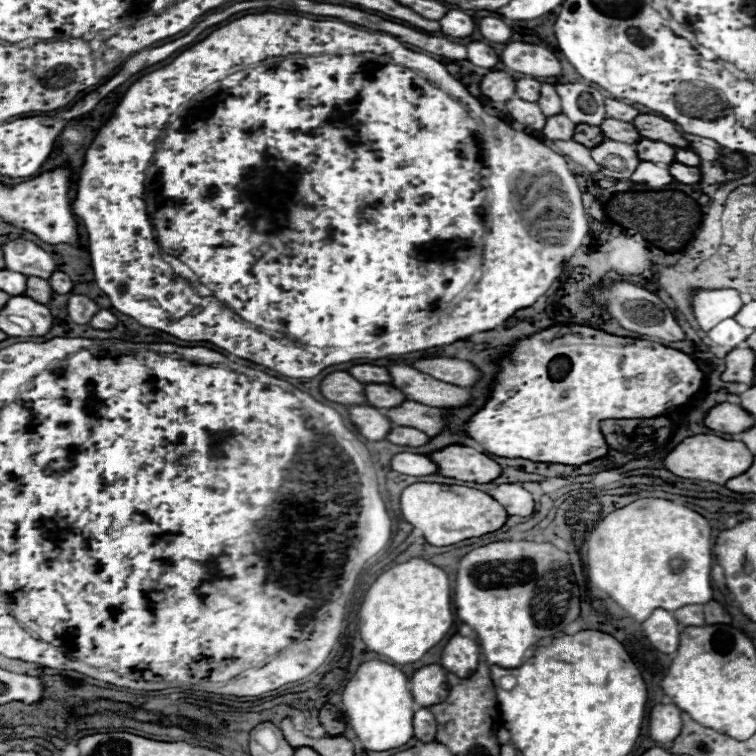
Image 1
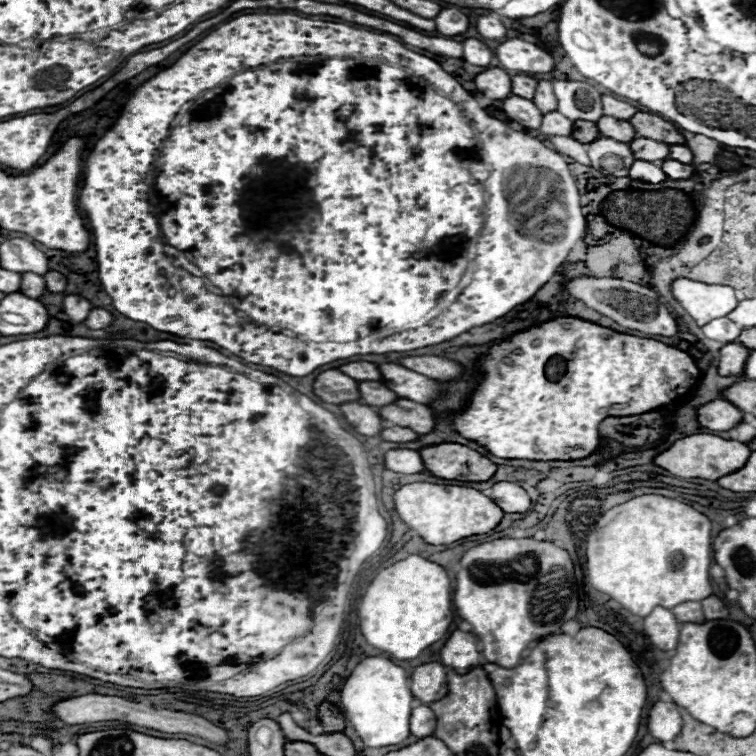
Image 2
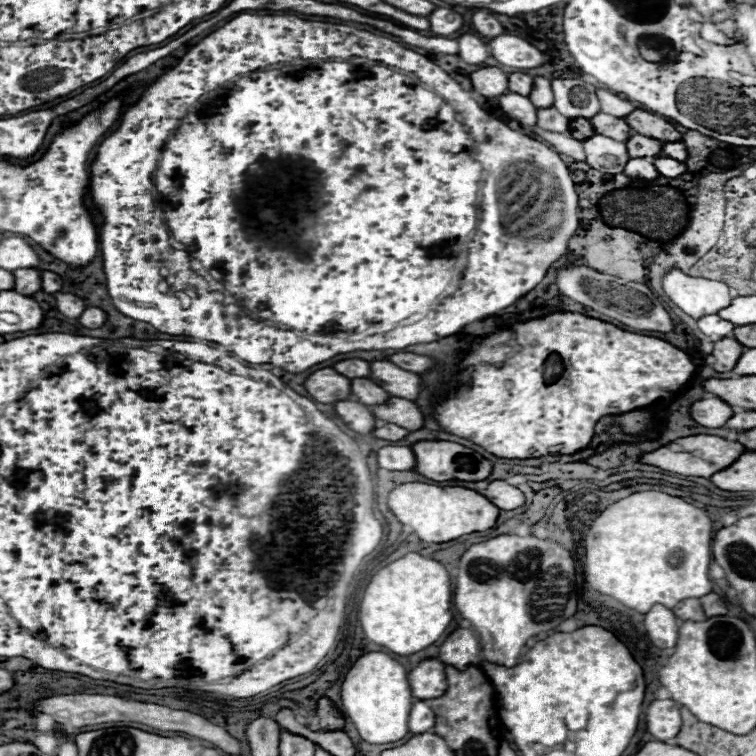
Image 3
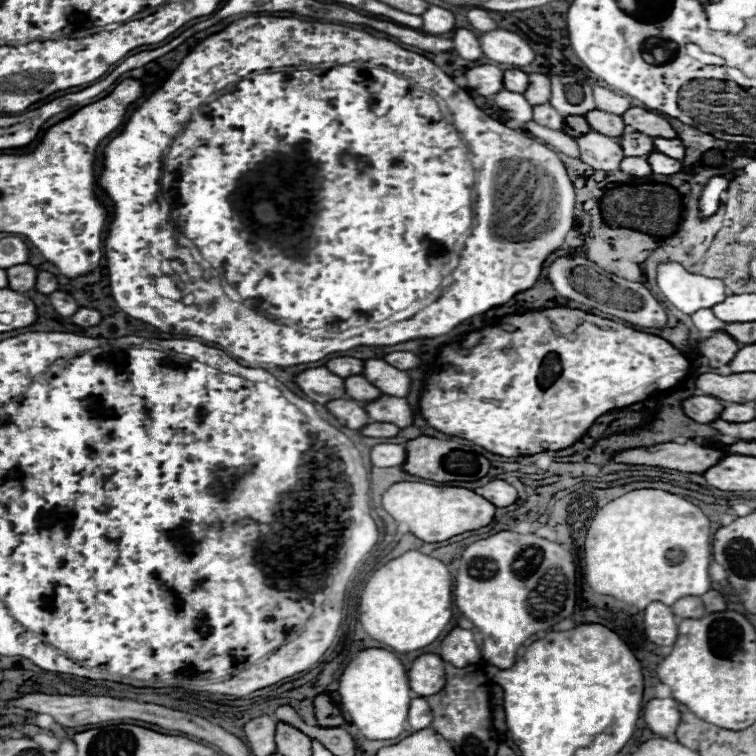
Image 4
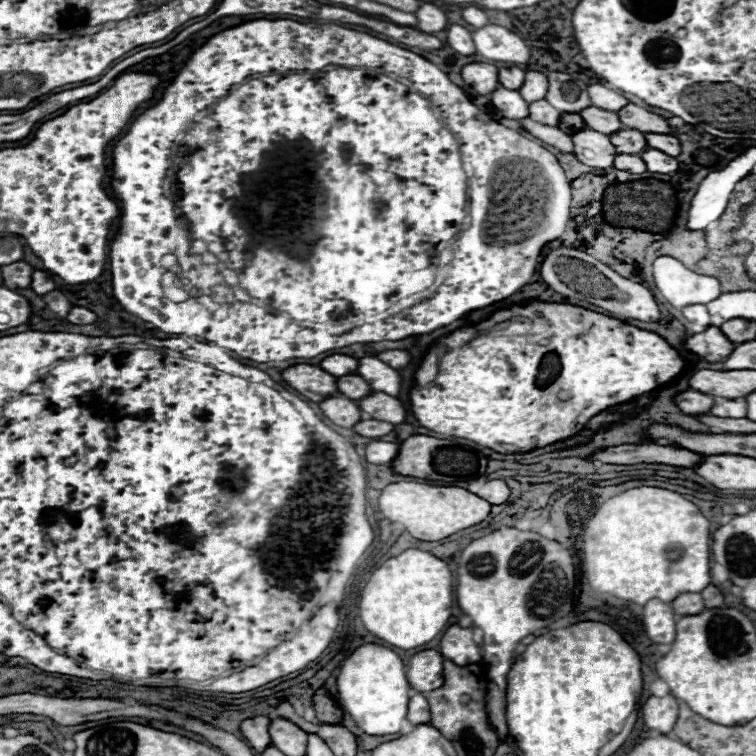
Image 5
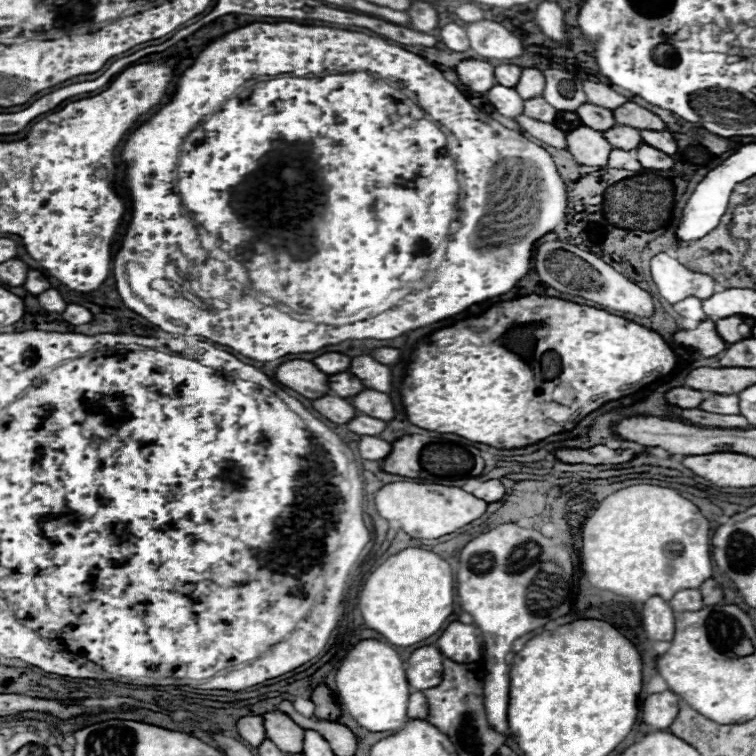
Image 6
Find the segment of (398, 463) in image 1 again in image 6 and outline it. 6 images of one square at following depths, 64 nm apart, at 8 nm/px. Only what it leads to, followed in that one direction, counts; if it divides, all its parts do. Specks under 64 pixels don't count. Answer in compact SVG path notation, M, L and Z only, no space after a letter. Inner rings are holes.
M362 436L360 440L360 456L364 460L384 460L392 452L392 444L386 440L380 440L376 436Z

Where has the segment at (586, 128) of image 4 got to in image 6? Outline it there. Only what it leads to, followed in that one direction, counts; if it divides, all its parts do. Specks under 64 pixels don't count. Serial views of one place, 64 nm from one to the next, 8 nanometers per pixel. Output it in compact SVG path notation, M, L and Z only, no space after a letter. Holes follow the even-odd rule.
M558 112L554 126L568 132L568 130L574 130L576 126L580 126L580 118L578 118L576 112Z

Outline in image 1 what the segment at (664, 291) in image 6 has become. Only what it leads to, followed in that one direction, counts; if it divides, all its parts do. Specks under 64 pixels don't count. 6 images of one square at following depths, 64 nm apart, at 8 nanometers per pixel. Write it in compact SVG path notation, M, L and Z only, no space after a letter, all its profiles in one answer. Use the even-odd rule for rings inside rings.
M706 290L694 298L694 316L704 332L710 332L718 322L734 318L742 308L742 298L736 290Z

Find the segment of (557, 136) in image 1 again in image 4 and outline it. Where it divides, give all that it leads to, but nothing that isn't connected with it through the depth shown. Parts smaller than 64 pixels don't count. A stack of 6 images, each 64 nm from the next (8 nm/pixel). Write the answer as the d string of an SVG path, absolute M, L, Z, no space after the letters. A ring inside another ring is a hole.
M550 104L534 106L534 122L542 124L546 128L552 128L552 130L562 130L564 128L564 116L560 116L556 112L556 108L552 108Z

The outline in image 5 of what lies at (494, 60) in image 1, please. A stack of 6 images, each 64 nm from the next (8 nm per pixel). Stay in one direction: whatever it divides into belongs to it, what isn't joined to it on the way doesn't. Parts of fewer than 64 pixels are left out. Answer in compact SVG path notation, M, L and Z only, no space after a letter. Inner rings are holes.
M458 24L448 26L448 30L446 30L446 42L448 42L448 46L452 50L456 50L462 56L476 54L476 48L474 48L474 42L472 42L470 30L466 30L466 28L458 26Z

